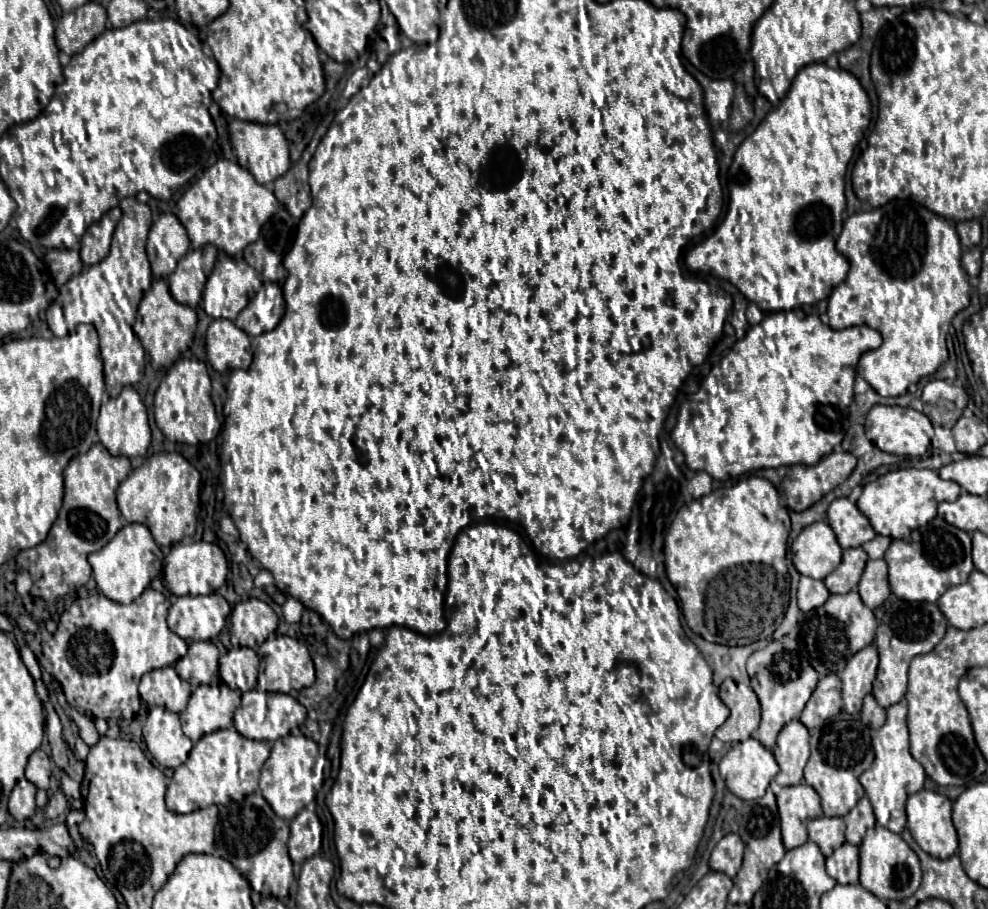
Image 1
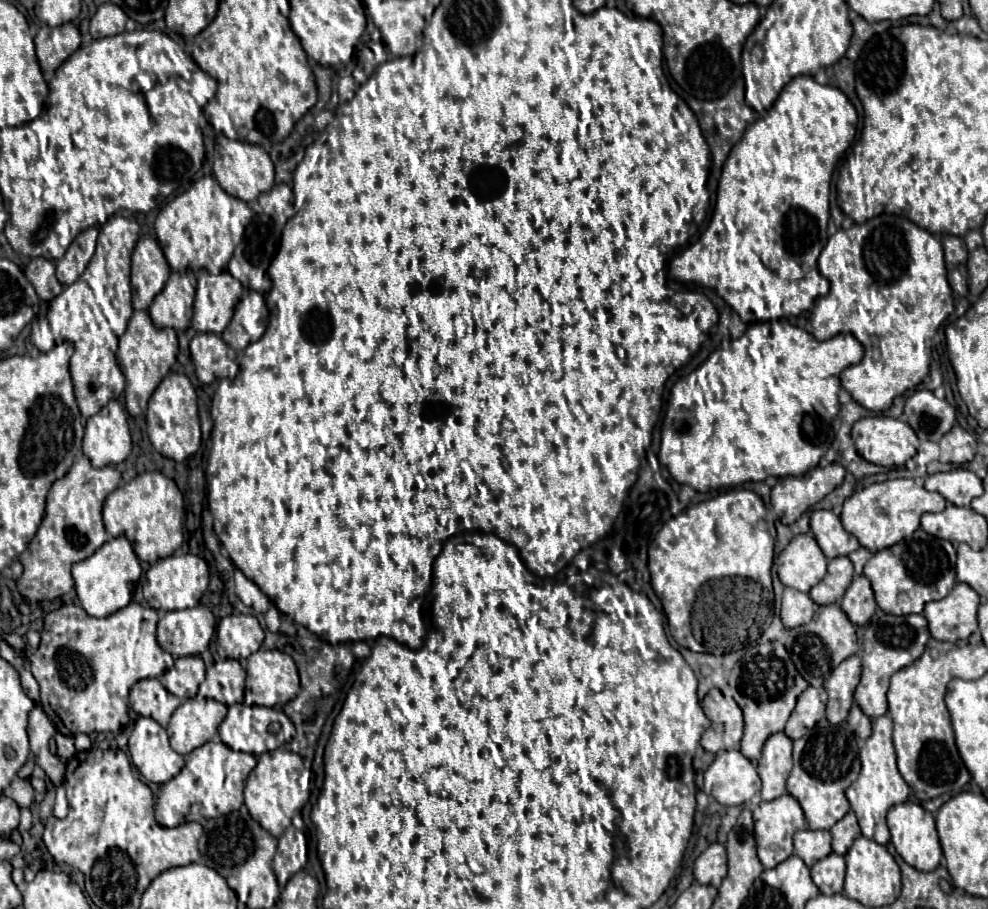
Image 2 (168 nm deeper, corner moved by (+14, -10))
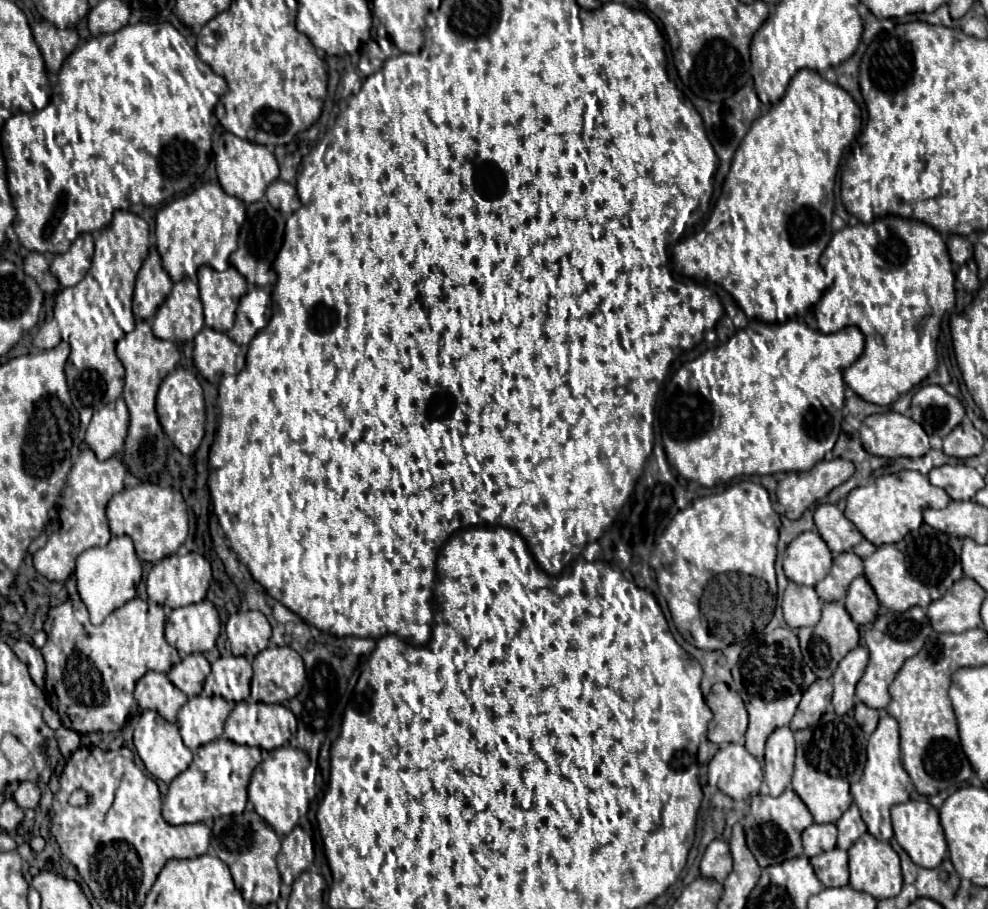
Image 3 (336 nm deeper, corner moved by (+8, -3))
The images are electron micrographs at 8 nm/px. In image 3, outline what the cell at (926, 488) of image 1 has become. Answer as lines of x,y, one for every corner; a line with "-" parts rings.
898,471
886,477
878,477
866,487
856,487
848,493
846,517
860,529
864,539
874,543
876,547
886,543
900,541
906,533
918,529
922,525
924,509
944,509
950,503
950,497
944,489
934,487
926,475
918,471

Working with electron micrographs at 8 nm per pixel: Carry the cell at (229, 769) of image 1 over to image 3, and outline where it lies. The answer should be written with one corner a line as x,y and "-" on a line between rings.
226,739
202,745
194,755
190,767
180,773
170,785
162,805
162,815
170,825
204,823
224,815
240,815
246,807
246,787
254,767
262,761
258,747
236,745

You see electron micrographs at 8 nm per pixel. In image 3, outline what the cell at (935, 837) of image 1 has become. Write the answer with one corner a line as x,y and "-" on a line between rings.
906,801
906,803
894,805
892,807
892,827
894,827
894,837
898,845
910,855
912,861
916,861
916,865
926,867
926,869
934,869
936,865
940,865
940,861
946,855
946,839
944,839
942,825
938,821
938,811
930,803

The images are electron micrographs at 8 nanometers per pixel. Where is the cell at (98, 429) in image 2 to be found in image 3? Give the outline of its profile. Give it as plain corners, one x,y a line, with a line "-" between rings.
116,399
112,405
98,409
86,429
86,443
100,461
112,457
124,447
128,431
128,409
124,399

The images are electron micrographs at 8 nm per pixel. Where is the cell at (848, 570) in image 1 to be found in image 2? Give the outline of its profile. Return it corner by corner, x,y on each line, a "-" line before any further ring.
846,556
828,560
828,574
810,590
810,598
820,606
838,604
846,588
850,586
852,576
854,576
854,566

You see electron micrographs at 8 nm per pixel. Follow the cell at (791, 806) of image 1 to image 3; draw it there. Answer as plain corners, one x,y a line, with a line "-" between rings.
788,787
782,795
770,797
770,795
754,795
750,801
750,811
744,817
744,835
746,835
746,845
756,857
760,867
768,865
778,865
786,859
794,859
802,855
802,841
800,833
812,825
814,819
808,811
808,807
796,797
792,787

